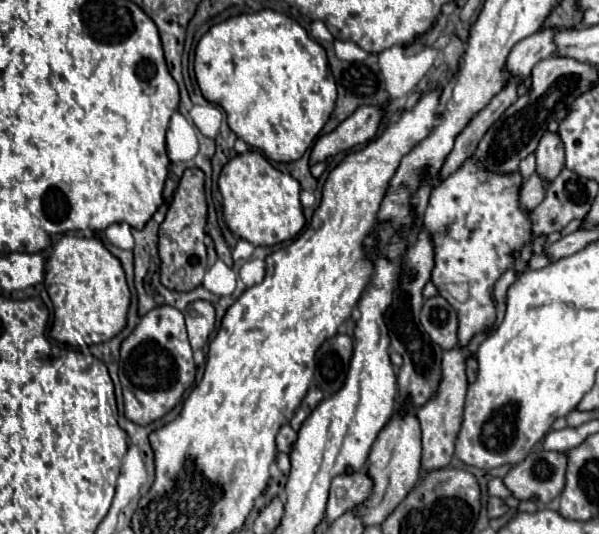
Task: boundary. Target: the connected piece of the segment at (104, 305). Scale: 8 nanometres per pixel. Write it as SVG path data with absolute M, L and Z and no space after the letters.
M61 235L45 259L43 283L53 301L55 317L61 321L67 317L91 343L105 343L125 327L131 293L119 259L105 249L101 239Z

